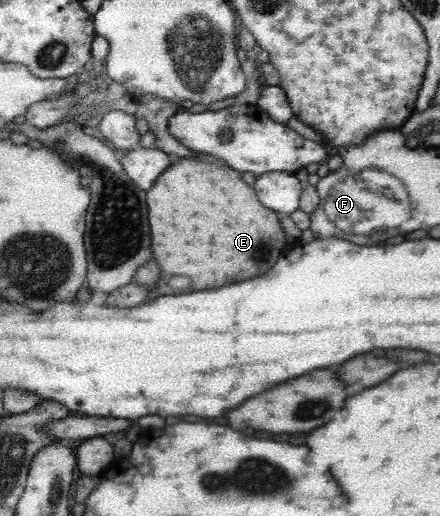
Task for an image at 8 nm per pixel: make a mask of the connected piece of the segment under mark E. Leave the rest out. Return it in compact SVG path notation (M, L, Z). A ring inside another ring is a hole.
M204 156L202 159L174 160L158 177L158 185L146 191L150 193L150 237L154 237L150 249L154 249L154 259L162 269L162 279L146 293L146 302L158 296L172 295L172 287L184 287L184 291L214 289L258 277L276 263L286 245L278 217L258 203L252 187L240 179L240 173L219 161Z

